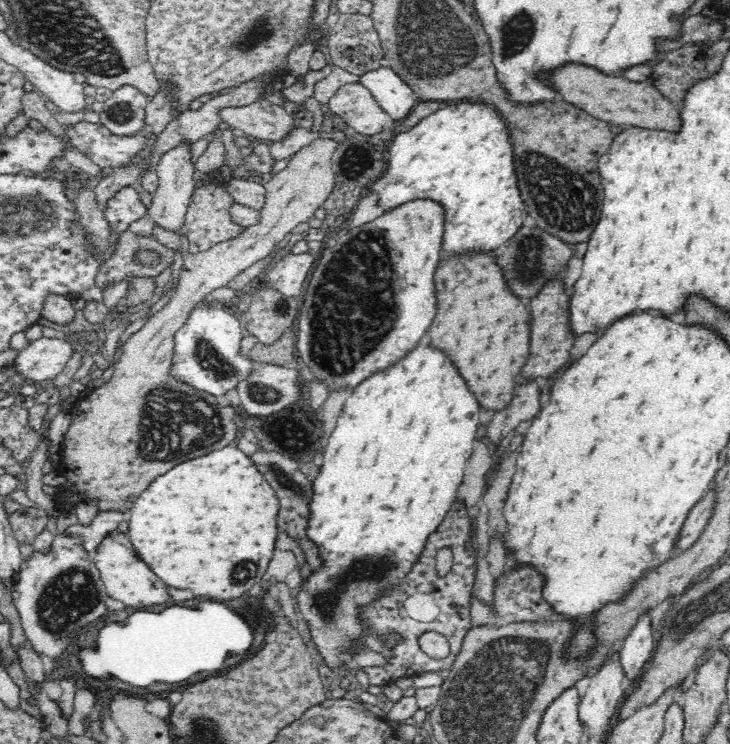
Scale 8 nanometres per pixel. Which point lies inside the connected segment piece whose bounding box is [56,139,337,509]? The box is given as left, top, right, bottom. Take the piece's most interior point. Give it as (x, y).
(122, 435)

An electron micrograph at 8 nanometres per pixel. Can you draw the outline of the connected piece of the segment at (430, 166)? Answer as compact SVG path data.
M472 102L445 104L416 126L400 129L393 138L386 150L385 170L380 180L370 186L368 194L376 197L376 206L384 216L390 214L390 210L414 200L430 200L442 206L446 228L441 246L446 258L494 252L516 234L527 216L527 208L514 176L512 145L508 141L506 127L494 113L494 108Z

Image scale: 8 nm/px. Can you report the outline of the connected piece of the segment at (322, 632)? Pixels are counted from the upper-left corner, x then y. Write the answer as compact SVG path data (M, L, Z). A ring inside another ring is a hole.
M416 348L412 356L408 355L396 368L390 367L383 373L374 375L370 380L365 380L356 392L351 392L350 400L342 409L338 416L334 430L328 433L323 443L323 464L316 478L311 482L312 500L308 502L308 516L306 516L306 538L312 542L312 545L318 548L318 558L320 558L320 568L312 570L308 578L302 580L296 600L296 612L302 618L302 624L308 630L310 640L314 642L316 648L316 661L320 669L330 671L354 671L360 668L356 658L360 654L366 654L366 651L372 651L367 646L368 639L374 632L374 626L367 618L367 612L373 609L382 599L393 596L404 584L405 578L413 571L423 556L426 545L429 543L430 536L438 530L438 527L447 517L448 511L453 504L457 502L457 496L463 483L465 468L468 459L473 455L473 448L476 441L476 430L478 430L478 402L474 396L468 392L468 388L462 384L458 372L454 372L454 366L446 362L446 358L432 348Z

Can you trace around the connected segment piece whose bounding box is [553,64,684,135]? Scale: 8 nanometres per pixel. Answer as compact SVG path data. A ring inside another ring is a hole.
M572 64L553 74L553 84L557 85L566 102L576 104L578 108L583 108L601 121L611 123L615 128L623 125L626 128L647 128L674 135L683 131L681 108L649 82L637 83L622 79L621 76L602 76L602 72L594 72L594 68Z

